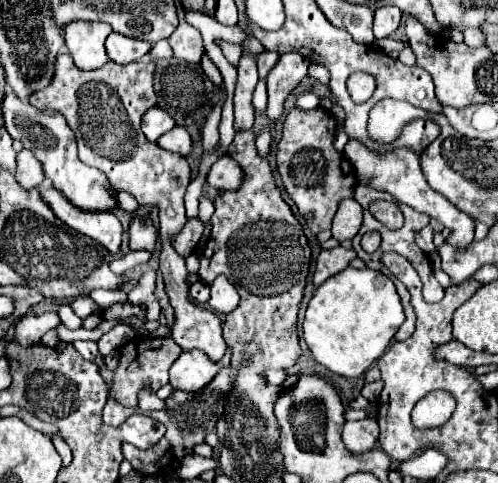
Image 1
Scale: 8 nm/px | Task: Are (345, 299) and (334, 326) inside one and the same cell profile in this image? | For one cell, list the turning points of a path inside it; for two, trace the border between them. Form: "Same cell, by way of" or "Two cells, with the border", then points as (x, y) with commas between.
Same cell, by way of (343, 313)

